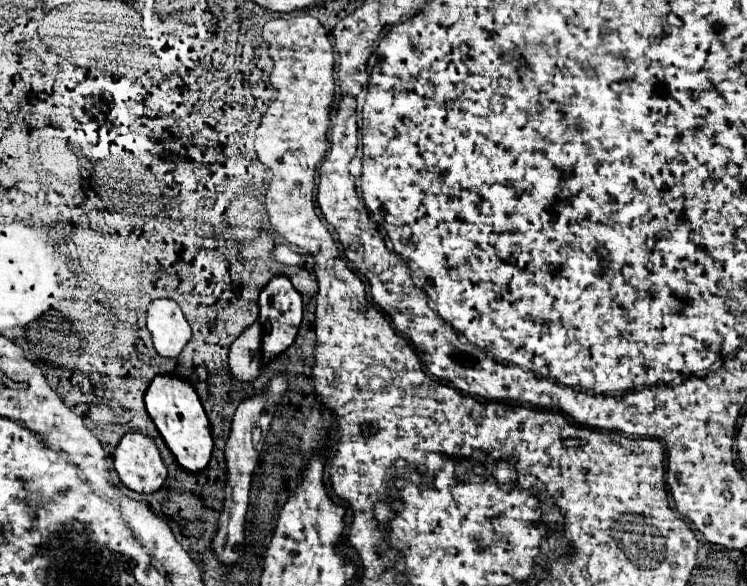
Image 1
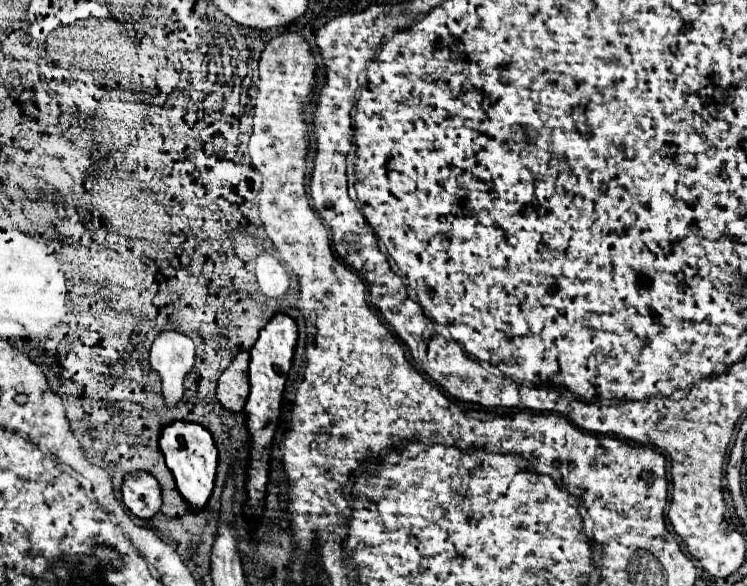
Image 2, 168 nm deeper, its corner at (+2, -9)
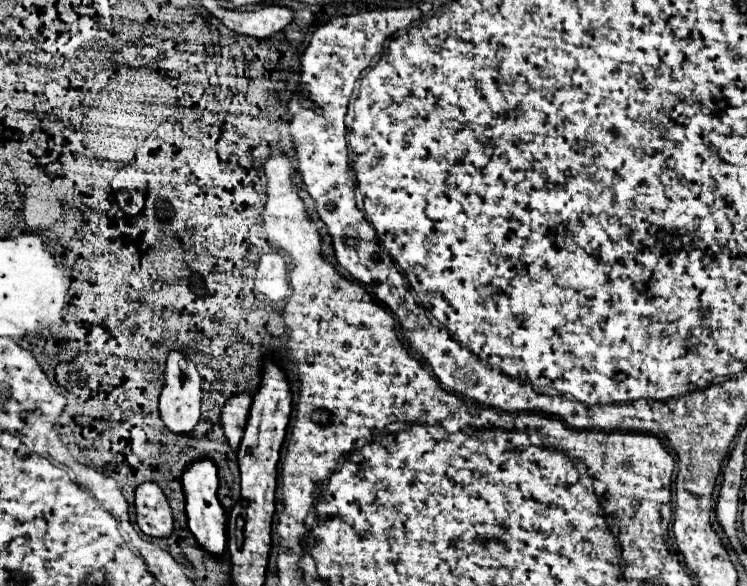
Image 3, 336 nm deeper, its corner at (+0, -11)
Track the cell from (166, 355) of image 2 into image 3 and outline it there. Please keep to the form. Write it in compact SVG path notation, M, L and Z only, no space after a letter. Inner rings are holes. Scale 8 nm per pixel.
M170 350L164 368L164 388L160 392L160 416L164 424L178 434L188 434L200 420L200 374L190 356L182 350Z

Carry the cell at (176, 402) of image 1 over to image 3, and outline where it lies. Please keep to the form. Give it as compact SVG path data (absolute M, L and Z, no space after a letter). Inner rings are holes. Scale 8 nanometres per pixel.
M198 458L190 462L182 472L182 488L186 496L186 516L188 528L196 536L198 544L202 544L210 554L220 556L226 548L226 514L218 502L218 468L210 458Z

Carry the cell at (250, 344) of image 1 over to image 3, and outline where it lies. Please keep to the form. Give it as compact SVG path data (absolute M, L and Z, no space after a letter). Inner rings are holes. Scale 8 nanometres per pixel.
M238 392L230 396L230 400L222 408L220 424L224 428L224 434L232 446L232 450L238 450L238 444L242 440L242 432L246 426L246 416L252 404L252 394L250 392Z

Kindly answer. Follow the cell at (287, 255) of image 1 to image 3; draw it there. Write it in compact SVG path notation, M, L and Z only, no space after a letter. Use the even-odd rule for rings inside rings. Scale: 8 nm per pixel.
M270 252L260 258L256 272L256 290L258 294L262 294L272 302L286 300L286 296L290 294L290 284L288 284L288 262L282 254Z

